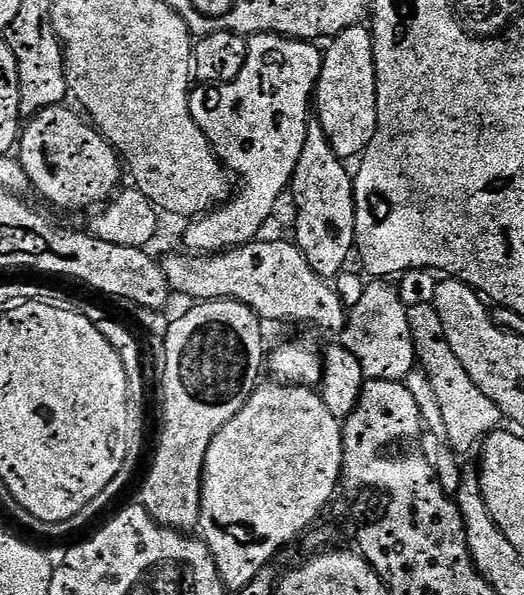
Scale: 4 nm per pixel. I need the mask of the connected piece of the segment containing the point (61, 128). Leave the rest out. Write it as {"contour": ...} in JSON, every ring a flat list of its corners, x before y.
{"contour":[[65,109,42,110,32,119,34,122,30,126,28,123,27,133,19,142,19,161,27,172,32,189,34,191,37,189,47,201,54,202,65,210,81,210,92,202,108,203,118,193,117,185,121,182,121,162,117,159,118,151,110,139,109,143,104,138,106,135,100,129,94,128,88,121,85,123,75,111]]}

